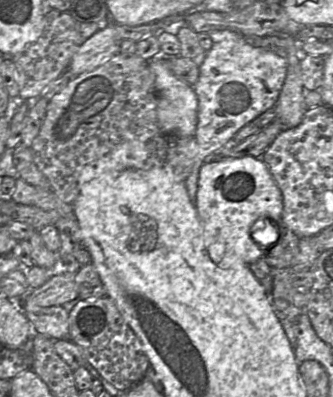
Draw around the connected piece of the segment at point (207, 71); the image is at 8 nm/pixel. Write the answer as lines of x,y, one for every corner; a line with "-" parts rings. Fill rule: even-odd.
214,30
208,34
213,46
200,65
200,76
193,86
198,97
195,134
198,153
188,176
193,180
209,156
225,146
252,120
274,108
287,75
287,61
283,57
250,45
242,34
232,30

